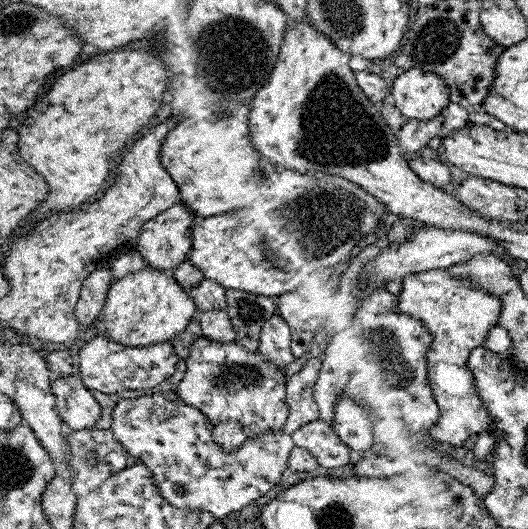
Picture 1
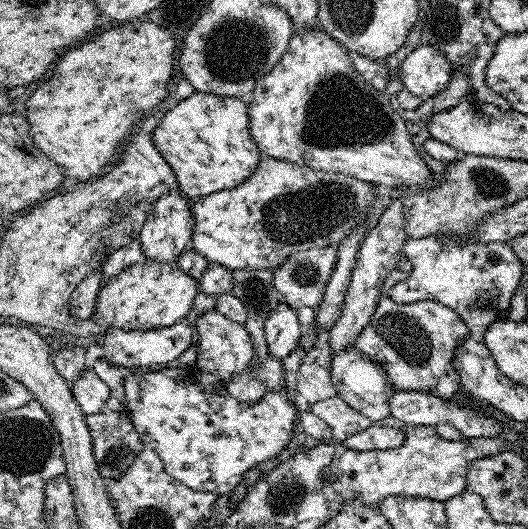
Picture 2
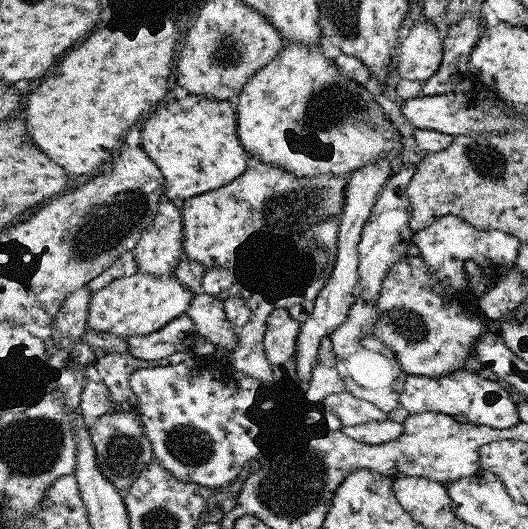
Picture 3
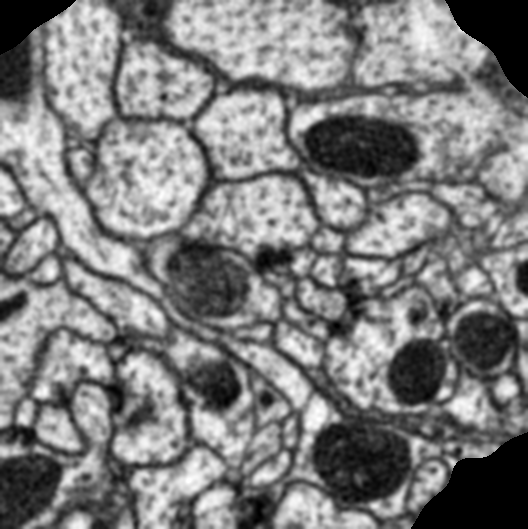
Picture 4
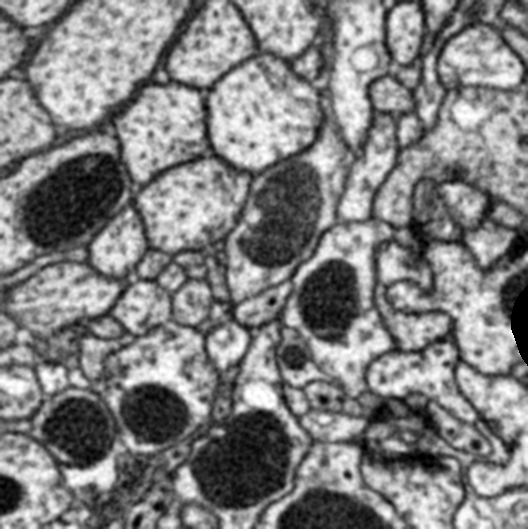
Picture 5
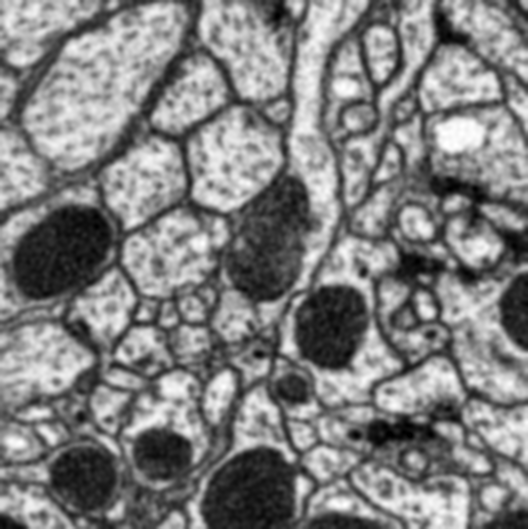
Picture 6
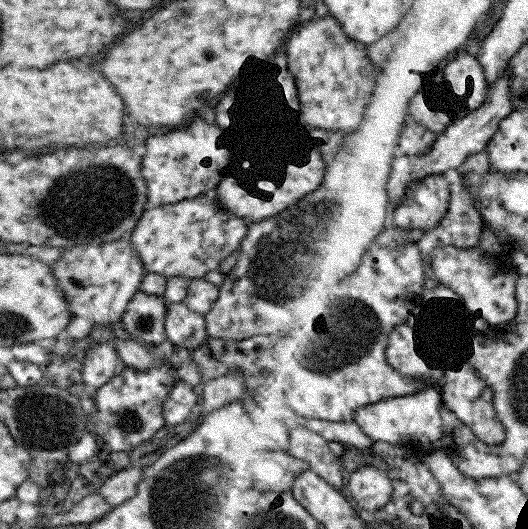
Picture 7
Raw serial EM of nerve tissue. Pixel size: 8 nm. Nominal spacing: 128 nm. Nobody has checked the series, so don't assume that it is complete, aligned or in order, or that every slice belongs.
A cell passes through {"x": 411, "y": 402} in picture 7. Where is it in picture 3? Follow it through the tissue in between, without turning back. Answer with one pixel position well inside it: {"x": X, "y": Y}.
{"x": 466, "y": 393}

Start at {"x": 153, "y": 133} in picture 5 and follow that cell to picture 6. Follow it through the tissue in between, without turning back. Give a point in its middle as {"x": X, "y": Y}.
{"x": 154, "y": 175}

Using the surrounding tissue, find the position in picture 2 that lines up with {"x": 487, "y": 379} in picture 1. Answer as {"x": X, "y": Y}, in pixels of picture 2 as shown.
{"x": 507, "y": 359}

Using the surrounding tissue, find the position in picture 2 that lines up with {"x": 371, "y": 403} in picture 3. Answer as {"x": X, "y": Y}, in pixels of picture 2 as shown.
{"x": 362, "y": 413}

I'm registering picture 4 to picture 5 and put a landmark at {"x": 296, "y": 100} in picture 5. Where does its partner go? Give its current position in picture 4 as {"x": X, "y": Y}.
{"x": 128, "y": 184}

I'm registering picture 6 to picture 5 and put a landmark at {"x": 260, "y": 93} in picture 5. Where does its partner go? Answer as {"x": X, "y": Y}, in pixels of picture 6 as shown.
{"x": 246, "y": 128}

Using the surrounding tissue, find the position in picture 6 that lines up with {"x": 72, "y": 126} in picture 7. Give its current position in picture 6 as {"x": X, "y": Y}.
{"x": 16, "y": 188}

